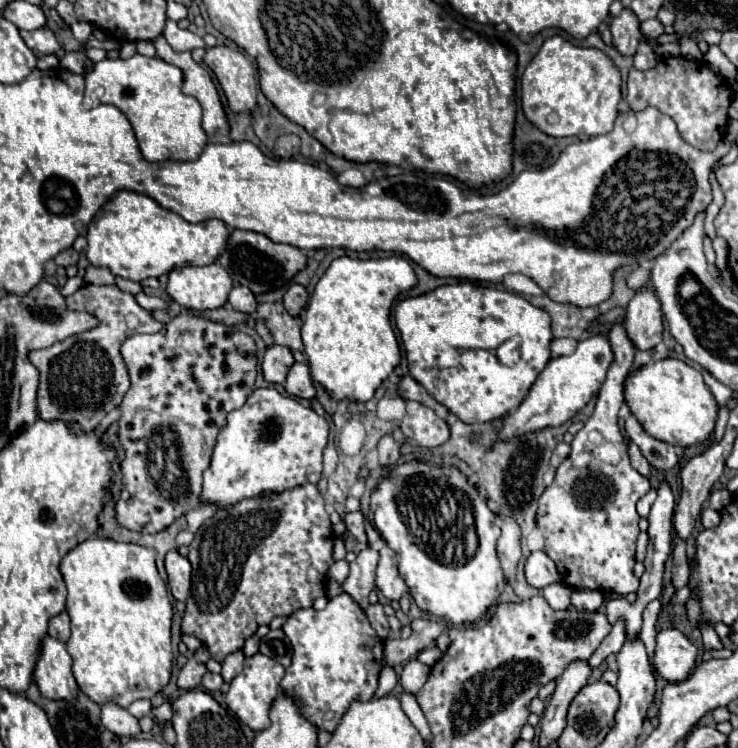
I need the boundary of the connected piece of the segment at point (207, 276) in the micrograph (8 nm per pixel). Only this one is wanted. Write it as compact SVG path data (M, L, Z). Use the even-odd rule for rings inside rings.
M212 262L208 266L182 266L168 274L166 292L174 302L192 310L214 310L226 304L232 280L228 272Z

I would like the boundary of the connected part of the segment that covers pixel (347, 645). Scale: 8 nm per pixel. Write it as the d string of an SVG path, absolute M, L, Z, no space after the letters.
M346 592L330 598L324 610L296 610L282 630L294 648L292 664L282 678L282 690L302 700L302 714L312 724L320 730L334 732L354 700L368 702L374 696L384 664L382 638L372 630L364 610Z

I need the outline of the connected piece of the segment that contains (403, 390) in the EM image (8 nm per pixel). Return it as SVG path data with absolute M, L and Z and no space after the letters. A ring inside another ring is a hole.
M404 376L398 384L398 394L404 398L404 400L416 400L428 408L432 408L440 418L448 418L450 412L448 408L444 408L444 404L440 404L438 400L434 400L412 376Z

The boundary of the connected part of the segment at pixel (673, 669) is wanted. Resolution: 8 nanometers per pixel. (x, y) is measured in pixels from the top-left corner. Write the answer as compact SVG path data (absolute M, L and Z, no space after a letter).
M676 628L660 630L656 636L654 666L658 676L668 682L686 680L696 664L698 648Z

